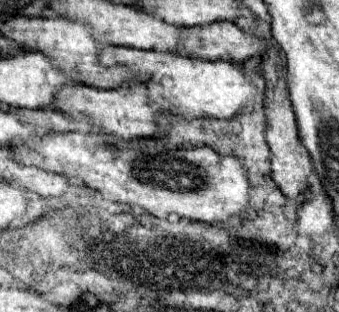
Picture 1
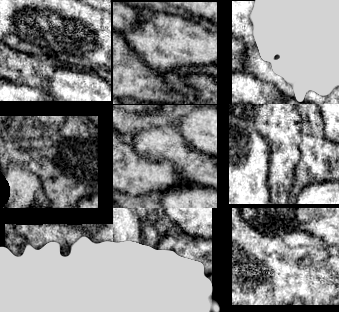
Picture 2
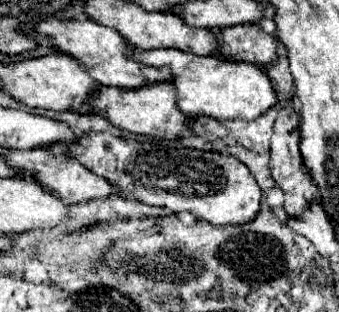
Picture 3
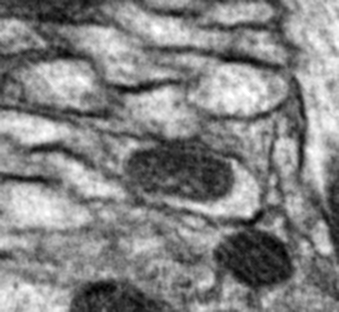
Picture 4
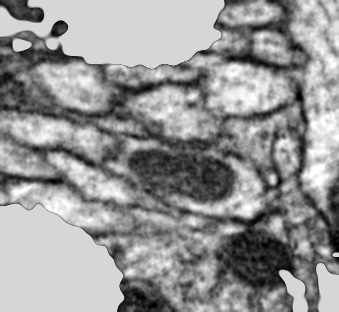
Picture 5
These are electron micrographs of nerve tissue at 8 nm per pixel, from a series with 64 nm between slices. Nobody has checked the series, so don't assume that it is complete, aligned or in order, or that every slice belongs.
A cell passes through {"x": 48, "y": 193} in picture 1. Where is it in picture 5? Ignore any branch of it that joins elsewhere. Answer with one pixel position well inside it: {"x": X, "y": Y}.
{"x": 92, "y": 181}

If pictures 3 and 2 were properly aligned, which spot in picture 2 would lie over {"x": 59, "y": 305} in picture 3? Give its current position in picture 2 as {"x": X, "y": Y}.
{"x": 305, "y": 223}

